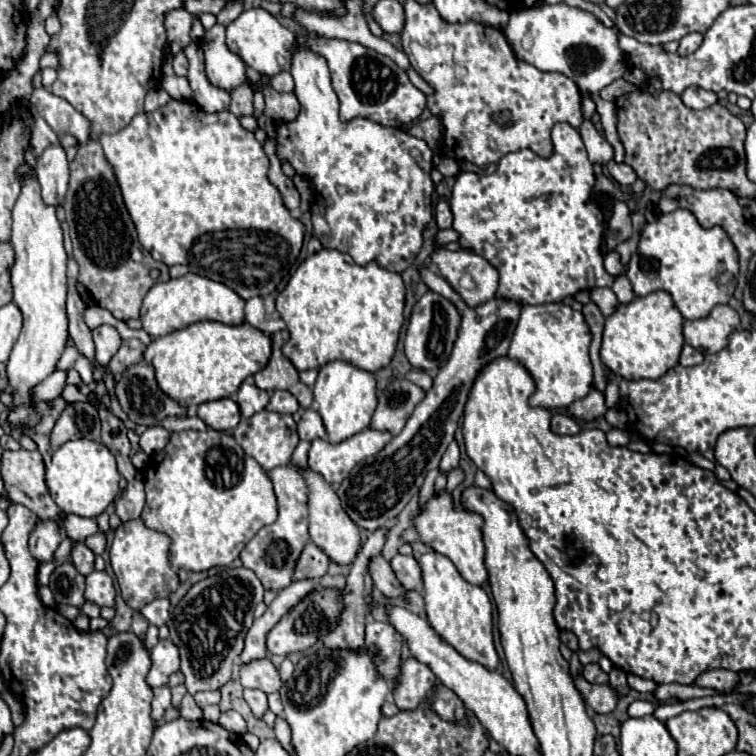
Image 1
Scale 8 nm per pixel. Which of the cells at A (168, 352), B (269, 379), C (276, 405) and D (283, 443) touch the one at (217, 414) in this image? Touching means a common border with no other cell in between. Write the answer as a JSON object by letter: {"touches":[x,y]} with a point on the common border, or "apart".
{"A":{"touches":[213,399]},"B":"apart","C":"apart","D":{"touches":[237,424]}}

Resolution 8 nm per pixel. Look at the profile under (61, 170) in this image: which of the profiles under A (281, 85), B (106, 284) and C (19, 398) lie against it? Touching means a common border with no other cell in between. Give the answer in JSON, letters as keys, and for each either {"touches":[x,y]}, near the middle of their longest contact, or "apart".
{"A":"apart","B":{"touches":[68,182]},"C":{"touches":[40,192]}}

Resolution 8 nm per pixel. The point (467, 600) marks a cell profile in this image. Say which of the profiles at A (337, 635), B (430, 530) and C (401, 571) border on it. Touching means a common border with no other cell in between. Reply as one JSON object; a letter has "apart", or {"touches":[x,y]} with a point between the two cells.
{"A":"apart","B":{"touches":[456,567]},"C":{"touches":[420,572]}}

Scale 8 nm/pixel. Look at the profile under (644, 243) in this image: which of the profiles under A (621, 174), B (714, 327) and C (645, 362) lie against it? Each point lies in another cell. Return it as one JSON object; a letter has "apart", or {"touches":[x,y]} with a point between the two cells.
{"A":"apart","B":{"touches":[708,313]},"C":{"touches":[671,297]}}

